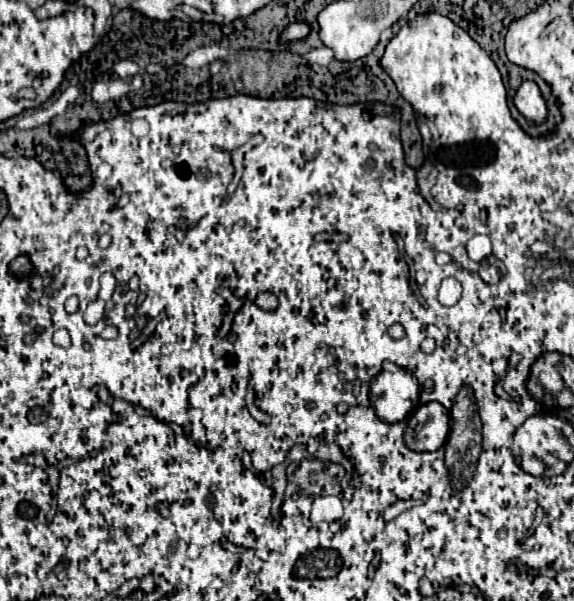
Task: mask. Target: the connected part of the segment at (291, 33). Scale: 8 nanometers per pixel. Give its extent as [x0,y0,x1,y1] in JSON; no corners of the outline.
[280,21,310,43]

